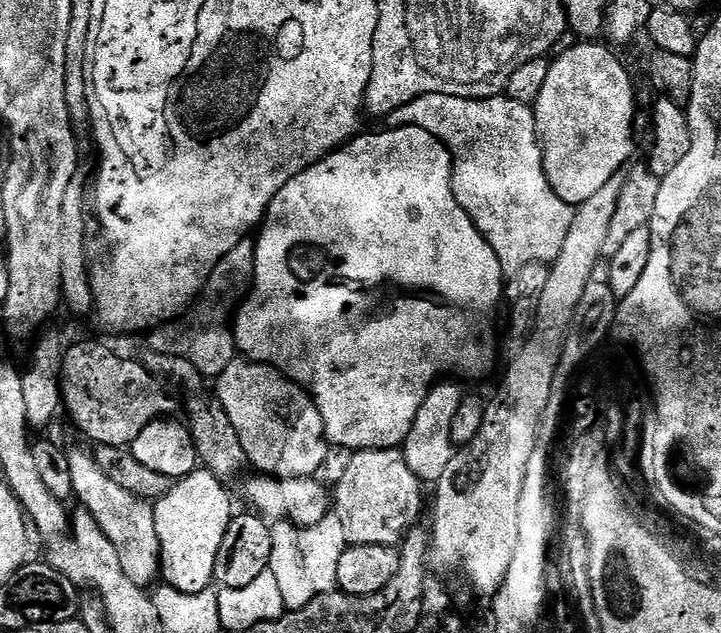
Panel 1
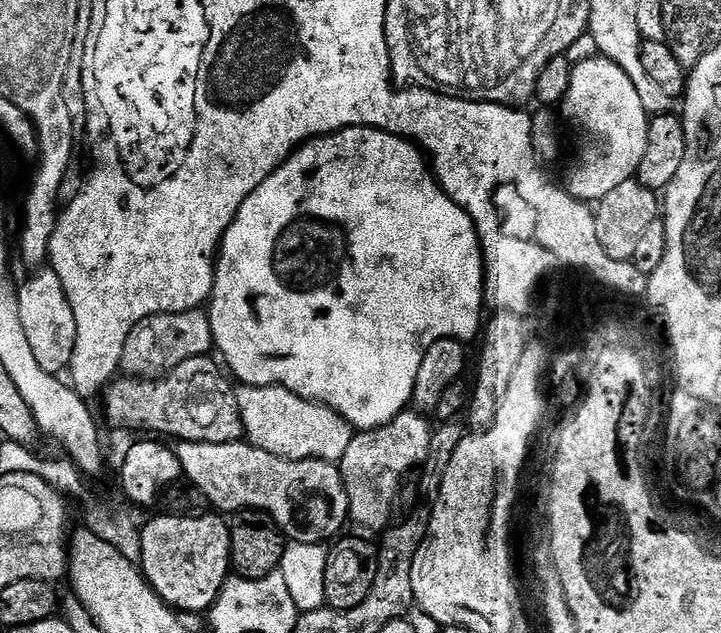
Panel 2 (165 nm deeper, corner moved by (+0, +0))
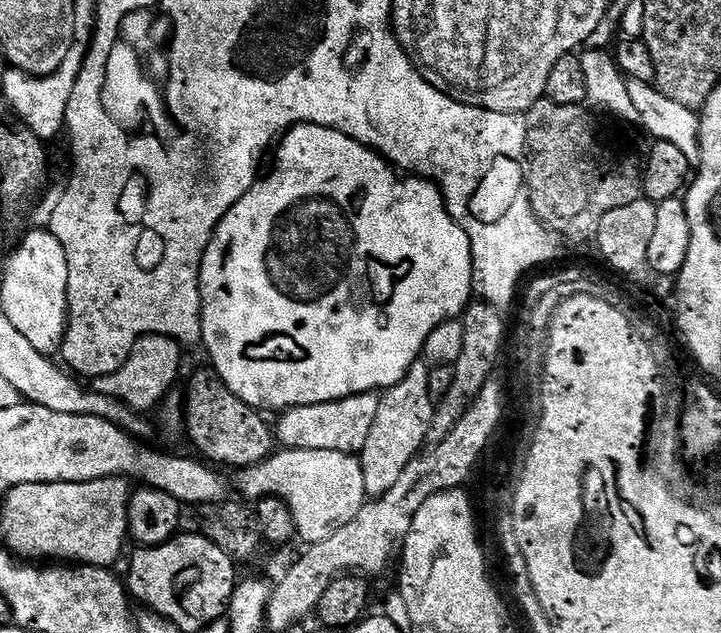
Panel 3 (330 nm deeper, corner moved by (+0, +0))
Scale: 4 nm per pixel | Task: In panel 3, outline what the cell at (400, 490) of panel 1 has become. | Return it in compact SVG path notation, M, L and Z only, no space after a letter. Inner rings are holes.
M423 358L413 360L402 382L391 385L385 391L388 393L380 396L374 426L370 426L366 446L358 453L369 498L384 496L388 490L393 489L398 483L398 478L402 478L402 470L406 470L406 466L410 466L410 462L417 459L425 447L436 413L436 404L430 394L429 367L428 361Z

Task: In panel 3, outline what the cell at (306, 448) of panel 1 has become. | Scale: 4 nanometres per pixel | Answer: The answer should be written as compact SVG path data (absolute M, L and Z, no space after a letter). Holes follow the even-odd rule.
M357 392L344 400L325 400L323 404L298 406L287 409L274 428L279 443L284 448L302 450L334 450L358 454L366 446L370 426L374 426L374 417L378 415L380 396L376 392Z

